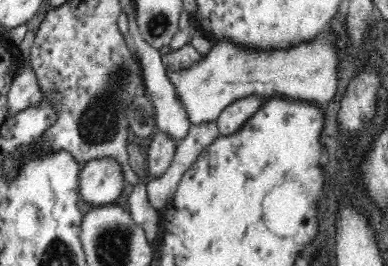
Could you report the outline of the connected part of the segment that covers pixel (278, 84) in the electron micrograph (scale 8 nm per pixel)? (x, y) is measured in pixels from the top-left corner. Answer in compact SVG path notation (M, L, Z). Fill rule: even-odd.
M223 38L214 42L212 49L204 58L200 58L187 67L173 69L165 68L166 75L172 83L172 88L176 92L175 96L181 101L191 125L202 125L202 123L216 122L220 113L232 105L234 101L246 99L253 95L258 99L269 98L270 95L282 94L288 98L300 98L304 101L328 101L336 93L336 49L334 43L330 45L328 39L314 39L310 45L296 44L290 48L276 48L275 50L262 50L262 48L246 48L238 46L232 40Z

